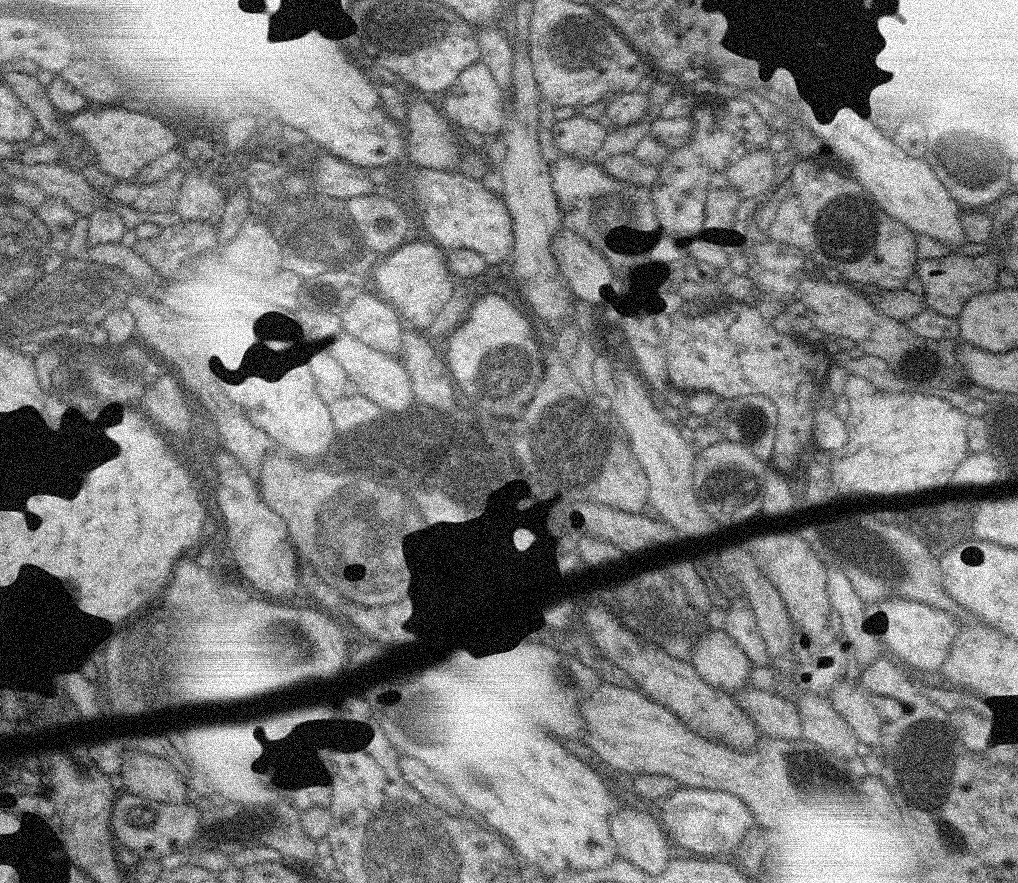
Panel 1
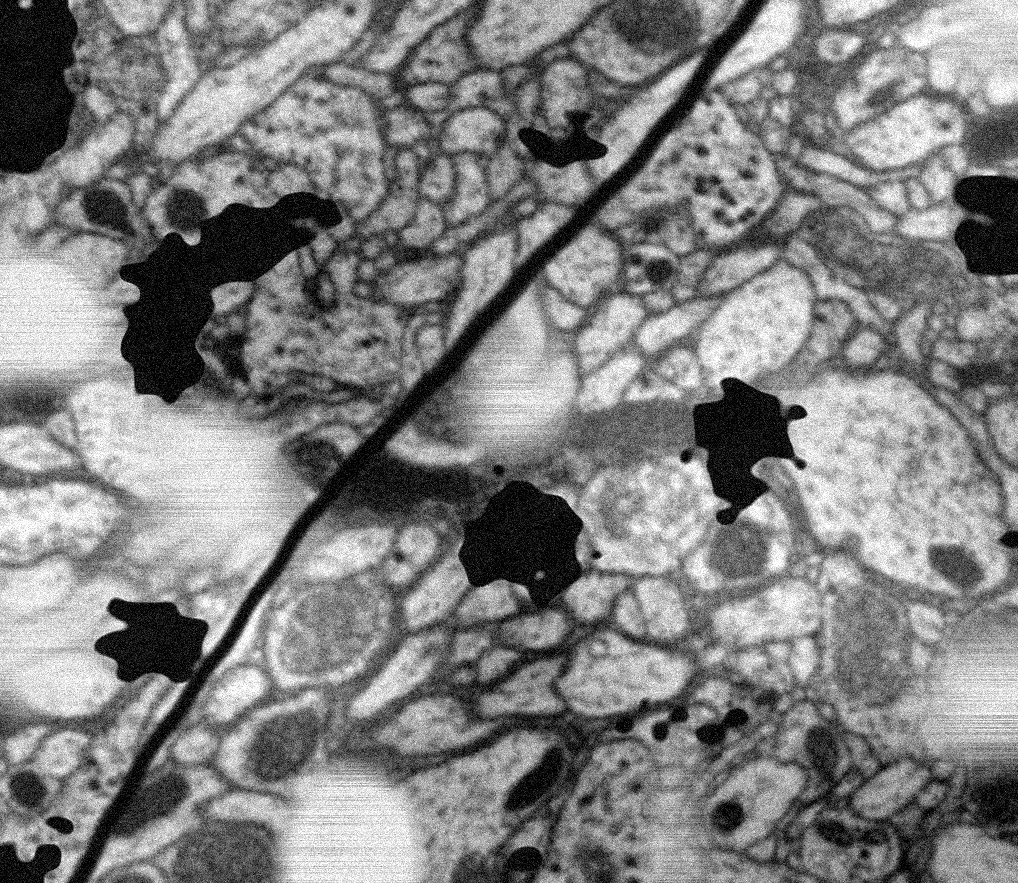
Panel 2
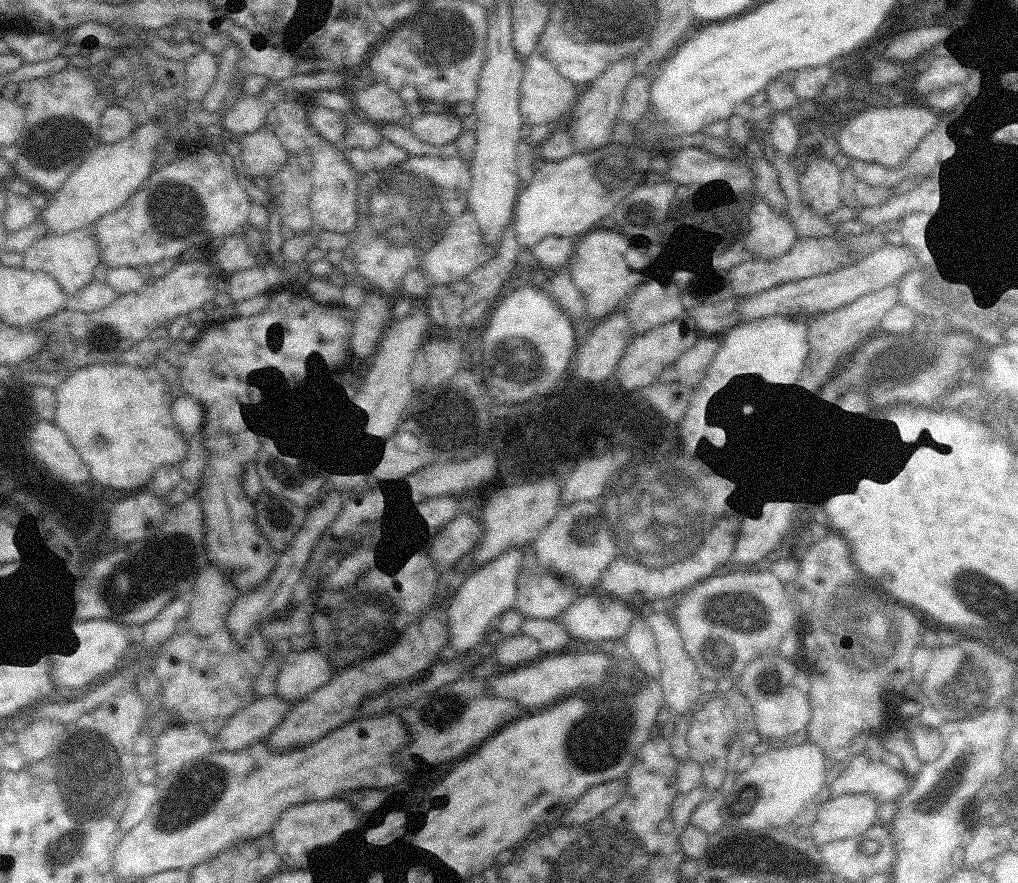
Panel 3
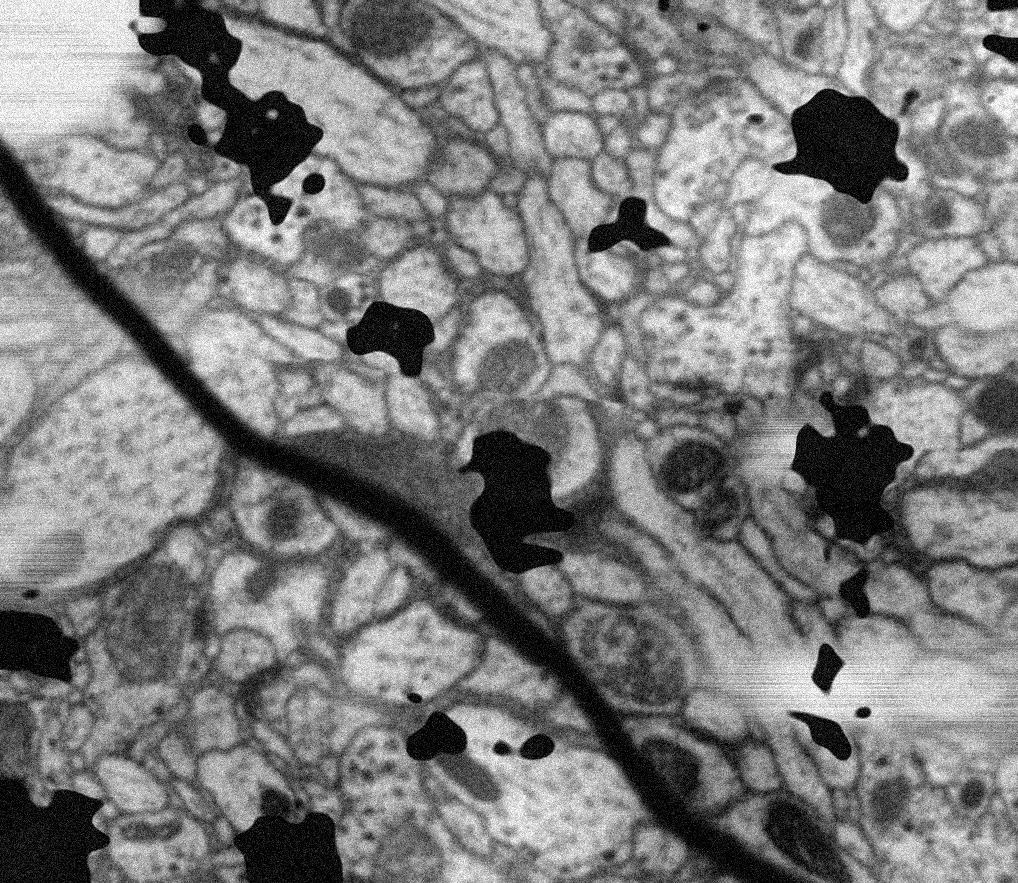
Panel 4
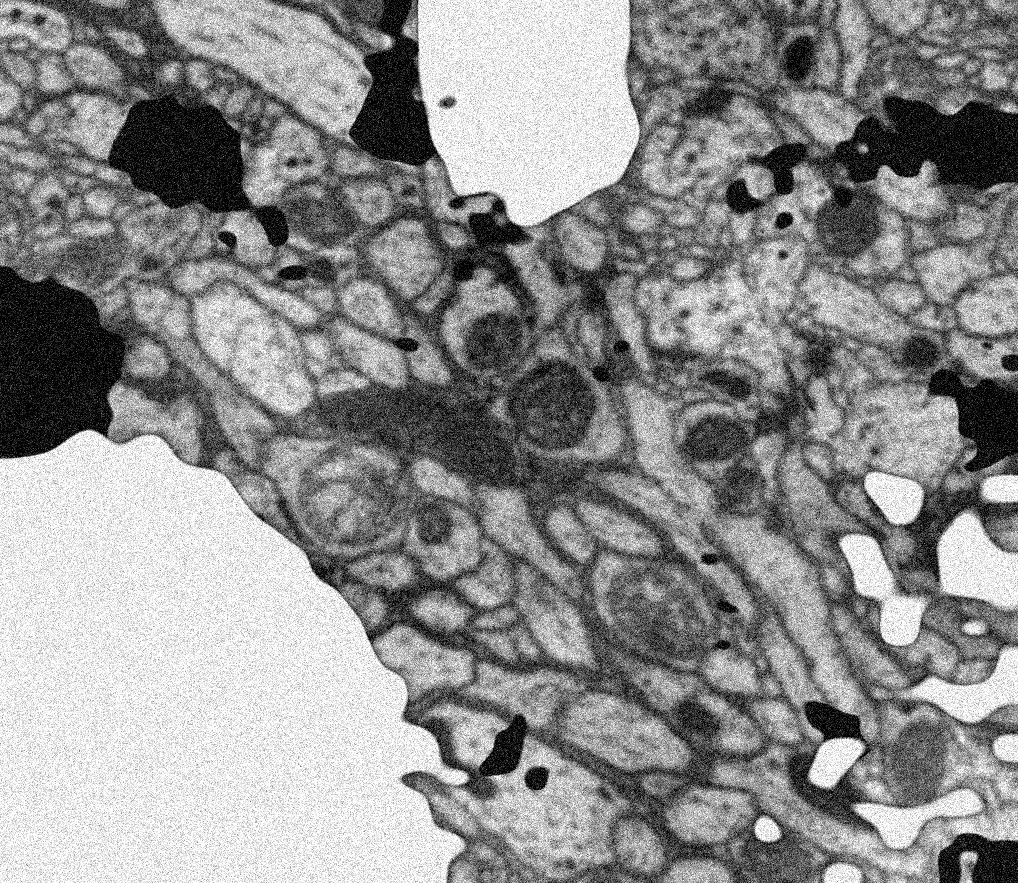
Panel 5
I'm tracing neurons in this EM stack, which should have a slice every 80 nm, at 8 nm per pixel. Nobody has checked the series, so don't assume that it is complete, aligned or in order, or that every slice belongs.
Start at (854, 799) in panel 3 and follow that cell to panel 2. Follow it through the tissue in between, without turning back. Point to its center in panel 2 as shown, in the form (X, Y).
(894, 787)

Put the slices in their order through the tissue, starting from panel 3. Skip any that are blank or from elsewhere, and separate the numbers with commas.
3, 1, 5, 4, 2

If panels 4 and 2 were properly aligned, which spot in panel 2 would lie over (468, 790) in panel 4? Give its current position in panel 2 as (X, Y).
(535, 797)

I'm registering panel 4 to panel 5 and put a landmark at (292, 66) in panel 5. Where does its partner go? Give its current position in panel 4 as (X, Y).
(302, 99)

